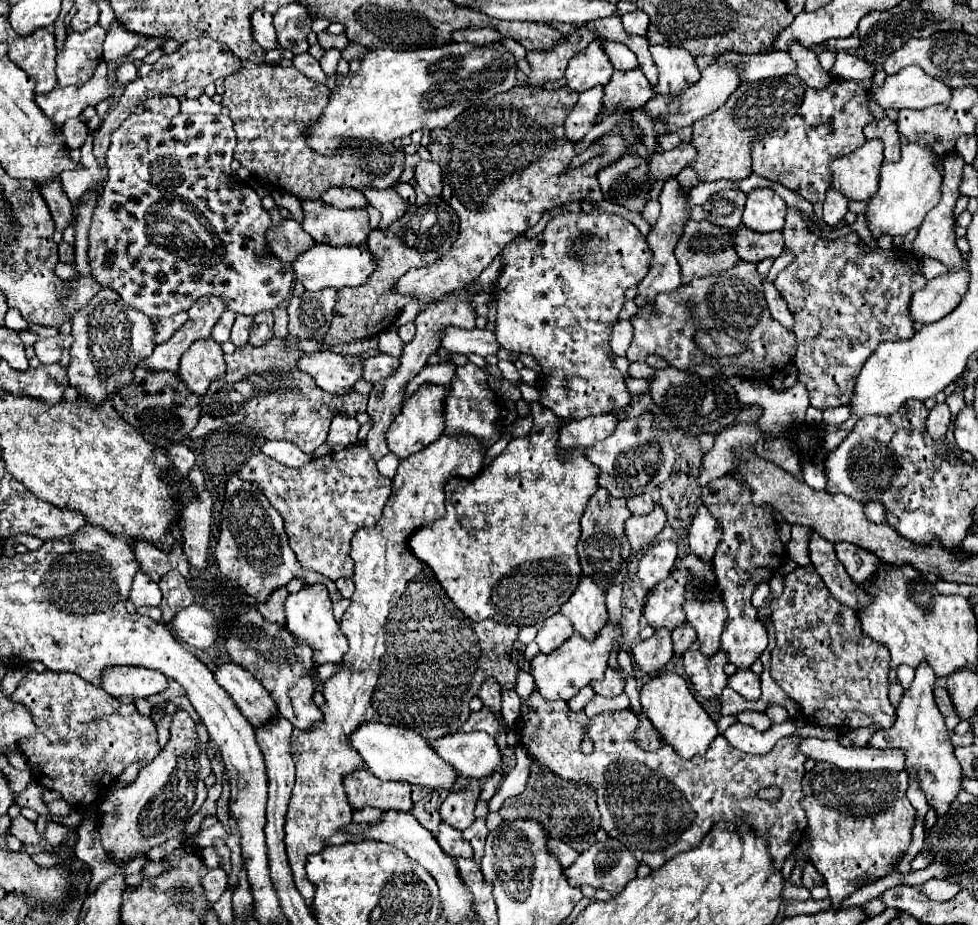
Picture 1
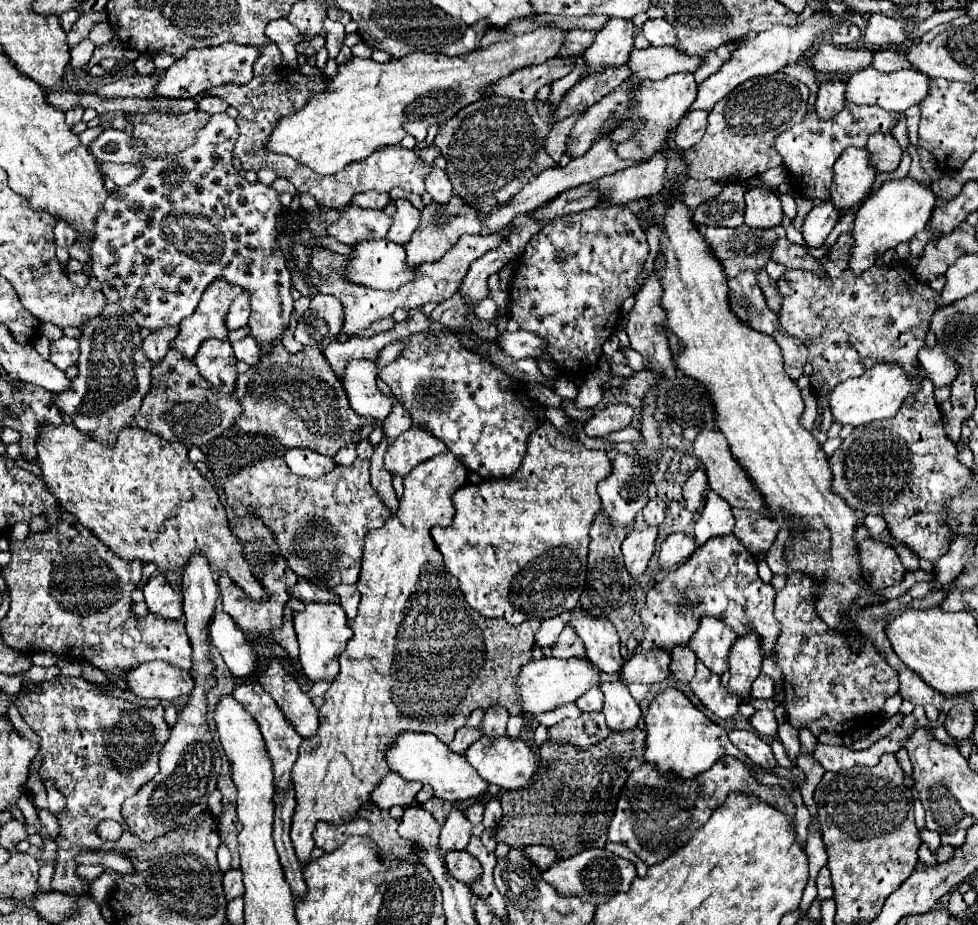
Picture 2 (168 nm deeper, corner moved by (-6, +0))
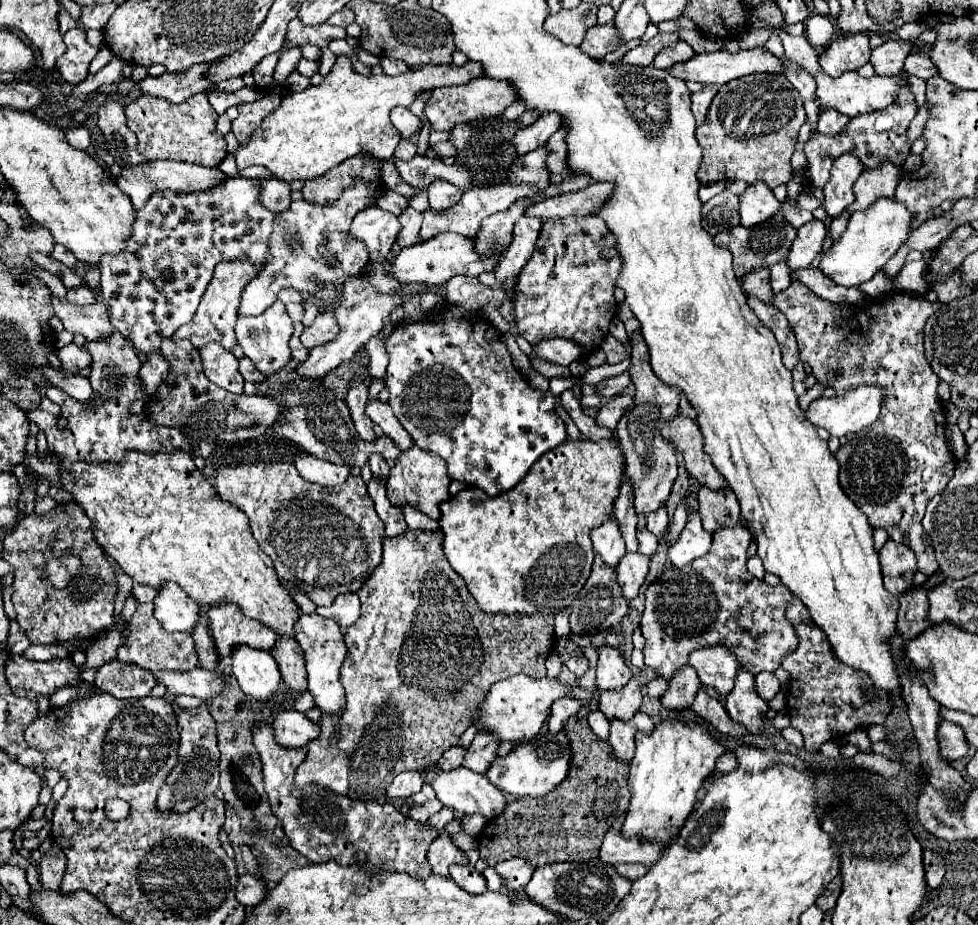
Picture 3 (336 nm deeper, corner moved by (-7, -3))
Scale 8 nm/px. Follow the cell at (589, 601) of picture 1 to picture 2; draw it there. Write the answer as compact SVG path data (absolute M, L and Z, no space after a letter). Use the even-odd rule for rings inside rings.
M575 609L571 621L577 635L583 639L587 657L603 673L617 673L617 653L619 653L619 635L615 627L601 617L591 617L581 609Z

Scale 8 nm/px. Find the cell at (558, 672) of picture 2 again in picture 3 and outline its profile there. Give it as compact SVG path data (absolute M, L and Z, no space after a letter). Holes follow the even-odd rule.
M516 674L512 678L506 678L498 684L494 684L486 696L486 700L482 702L482 712L478 716L478 720L474 720L474 724L480 730L490 730L494 732L500 742L508 740L508 742L524 742L524 740L532 740L544 720L550 714L550 706L558 700L558 698L566 698L572 694L572 686L566 682L560 682L558 678L532 678L526 674Z

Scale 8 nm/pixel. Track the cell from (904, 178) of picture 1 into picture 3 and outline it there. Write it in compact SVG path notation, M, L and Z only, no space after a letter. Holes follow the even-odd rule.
M878 198L870 208L850 216L846 232L838 242L832 244L828 254L822 256L820 270L836 284L860 286L862 282L870 280L898 252L902 244L906 244L914 218L914 212L910 212L906 204L896 202L894 198Z

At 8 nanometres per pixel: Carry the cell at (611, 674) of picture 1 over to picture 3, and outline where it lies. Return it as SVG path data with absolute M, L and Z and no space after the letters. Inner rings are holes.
M638 710L634 714L634 718L630 720L610 720L610 746L614 748L614 754L620 758L620 760L632 760L634 756L634 748L636 748L636 732L638 730L644 730L644 732L650 732L654 728L654 722L652 718Z

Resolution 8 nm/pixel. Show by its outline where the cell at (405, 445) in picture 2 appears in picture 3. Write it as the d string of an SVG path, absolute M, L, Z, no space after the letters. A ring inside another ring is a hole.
M412 444L408 450L402 450L402 454L396 458L396 464L390 468L390 476L386 480L388 496L396 506L412 504L420 512L428 514L432 520L440 518L438 506L450 498L448 486L450 486L450 478L446 470L446 460L442 460L442 456L436 456L432 452L424 452L416 444Z

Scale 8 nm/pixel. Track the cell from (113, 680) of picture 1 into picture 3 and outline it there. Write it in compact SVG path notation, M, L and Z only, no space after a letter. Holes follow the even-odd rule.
M194 668L188 672L180 670L158 670L154 672L156 684L162 684L170 696L196 696L200 700L208 700L222 692L222 670L218 676L206 672L204 668Z

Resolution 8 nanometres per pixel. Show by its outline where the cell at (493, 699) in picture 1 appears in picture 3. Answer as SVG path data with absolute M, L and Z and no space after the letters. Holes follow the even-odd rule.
M480 730L470 744L462 766L484 774L490 762L496 758L496 752L498 752L498 736L494 736L488 730Z

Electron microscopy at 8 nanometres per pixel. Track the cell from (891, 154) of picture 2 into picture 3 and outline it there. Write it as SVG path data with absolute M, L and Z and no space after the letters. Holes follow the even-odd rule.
M890 160L880 162L876 168L864 170L854 184L856 200L848 208L848 212L868 208L874 200L878 200L878 196L894 196L894 190L900 182L900 174L902 174L902 168L892 164Z

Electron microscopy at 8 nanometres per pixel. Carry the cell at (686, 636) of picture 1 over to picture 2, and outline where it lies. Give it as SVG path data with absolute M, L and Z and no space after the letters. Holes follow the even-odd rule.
M675 647L671 651L671 667L669 667L675 681L689 683L695 675L695 663L697 663L697 657L689 647Z

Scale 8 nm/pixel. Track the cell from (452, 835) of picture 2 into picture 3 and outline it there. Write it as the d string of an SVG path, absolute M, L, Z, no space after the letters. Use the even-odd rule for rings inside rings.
M442 832L428 848L428 862L430 862L434 874L448 876L448 866L450 864L468 864L468 858L454 844L452 836L448 832Z

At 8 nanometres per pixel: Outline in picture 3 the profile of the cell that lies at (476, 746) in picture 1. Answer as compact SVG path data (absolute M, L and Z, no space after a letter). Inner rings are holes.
M546 734L538 736L530 742L516 744L510 754L498 756L490 768L486 770L488 780L500 788L506 794L512 796L544 796L546 792L554 790L568 774L568 764L570 764L570 746L566 740L566 734Z

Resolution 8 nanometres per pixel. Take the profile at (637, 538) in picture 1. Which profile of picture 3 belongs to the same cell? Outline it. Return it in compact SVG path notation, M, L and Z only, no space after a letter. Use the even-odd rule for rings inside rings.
M628 552L628 554L624 554L624 558L616 566L618 582L622 586L622 594L628 600L632 600L632 598L638 596L640 586L644 584L644 578L648 574L648 566L650 566L650 558L644 556L644 554L640 554L640 552Z

